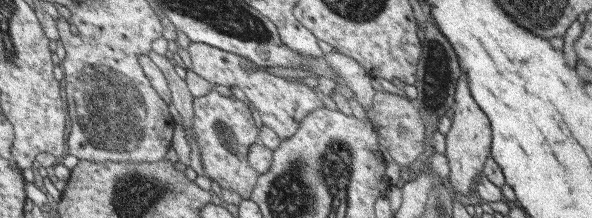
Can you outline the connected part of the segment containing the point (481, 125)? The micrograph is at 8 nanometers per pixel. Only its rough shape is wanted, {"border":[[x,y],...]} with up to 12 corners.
{"border":[[460,71],[444,135],[448,180],[468,194],[490,156],[486,113]]}

